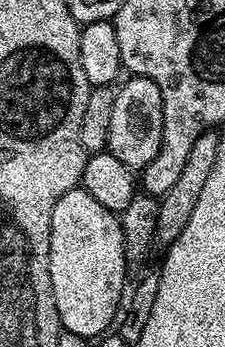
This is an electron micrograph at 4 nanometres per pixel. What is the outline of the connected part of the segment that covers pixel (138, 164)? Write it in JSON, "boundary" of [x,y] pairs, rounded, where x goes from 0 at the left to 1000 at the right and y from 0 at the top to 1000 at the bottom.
{"boundary":[[[587,216],[564,228],[573,233],[551,248],[516,256],[476,438],[542,458],[560,481],[596,493],[636,493],[667,458],[702,447],[702,424],[720,424],[720,262],[702,262],[702,239],[644,222]]]}

